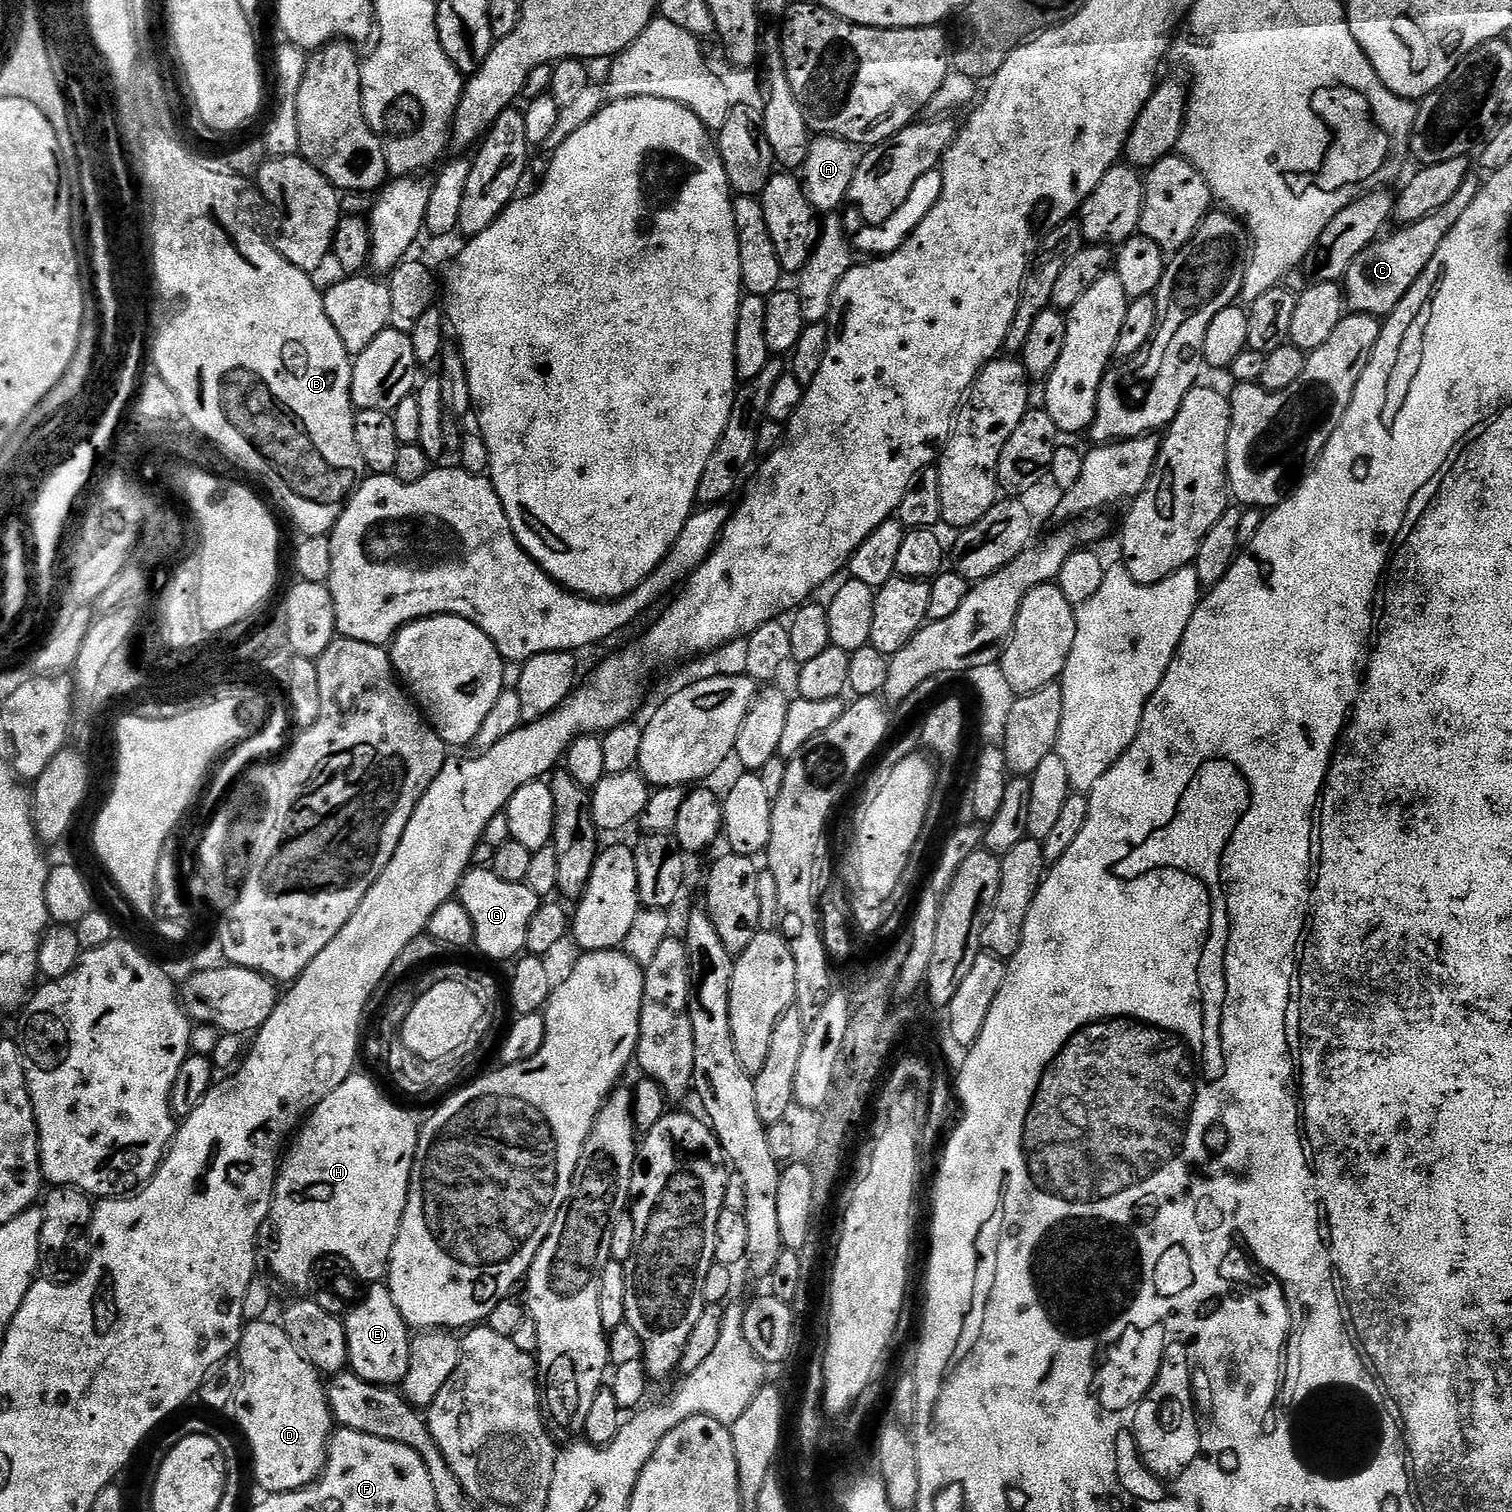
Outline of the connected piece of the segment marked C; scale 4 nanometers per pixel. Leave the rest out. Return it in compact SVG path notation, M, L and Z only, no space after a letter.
M1470 174L1462 182L1458 194L1454 194L1454 198L1446 202L1446 206L1442 206L1436 212L1431 212L1418 222L1397 227L1395 229L1397 232L1393 236L1381 235L1373 244L1366 246L1366 250L1362 250L1362 254L1358 254L1354 262L1350 262L1342 281L1347 307L1353 313L1362 316L1377 318L1389 316L1398 306L1398 302L1402 302L1410 286L1418 282L1422 270L1426 270L1430 258L1434 258L1446 234L1450 234L1458 218L1462 218L1466 206L1474 202L1474 198L1480 193L1480 185L1481 181L1475 180L1475 175Z

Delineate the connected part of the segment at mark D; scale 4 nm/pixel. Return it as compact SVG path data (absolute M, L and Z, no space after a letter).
M267 1319L245 1323L240 1336L242 1386L236 1395L234 1413L252 1447L252 1464L263 1491L299 1492L317 1483L328 1463L334 1417L321 1373L290 1342L279 1323L268 1323Z

